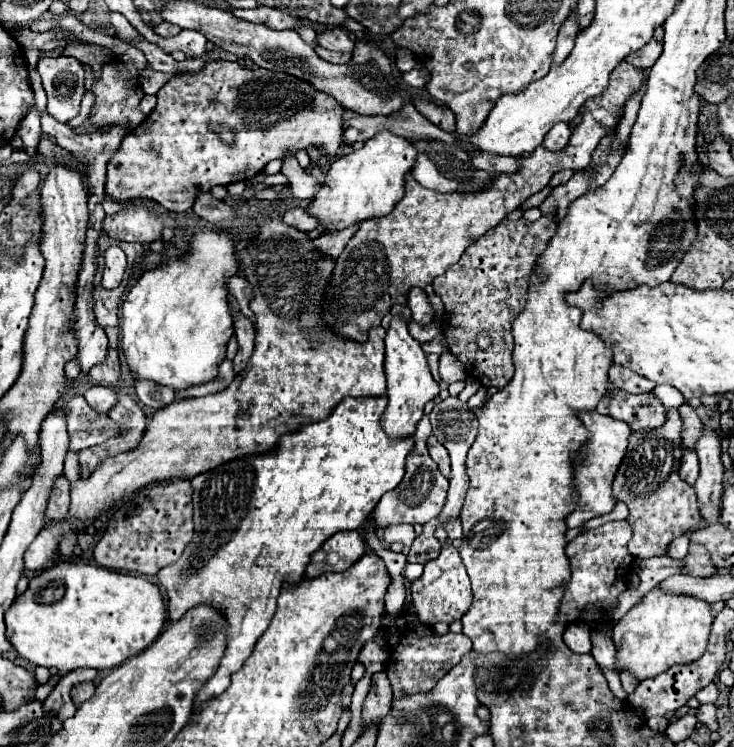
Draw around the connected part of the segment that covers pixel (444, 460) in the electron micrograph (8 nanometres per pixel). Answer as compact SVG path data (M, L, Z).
M430 437L430 439L428 439L428 449L430 449L430 457L436 461L440 473L450 479L450 457L448 457L446 449L442 447L442 443L440 443L438 439Z

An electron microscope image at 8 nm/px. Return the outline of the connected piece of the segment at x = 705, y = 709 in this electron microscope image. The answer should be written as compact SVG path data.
M714 703L700 705L696 709L696 719L702 721L710 731L716 731L718 729L718 723L716 723L716 705Z

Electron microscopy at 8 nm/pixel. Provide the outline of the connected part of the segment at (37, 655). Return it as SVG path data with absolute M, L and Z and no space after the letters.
M60 561L30 579L28 589L6 611L6 637L34 665L70 673L80 667L114 669L154 643L166 621L166 603L156 585L144 577L116 573L100 565Z

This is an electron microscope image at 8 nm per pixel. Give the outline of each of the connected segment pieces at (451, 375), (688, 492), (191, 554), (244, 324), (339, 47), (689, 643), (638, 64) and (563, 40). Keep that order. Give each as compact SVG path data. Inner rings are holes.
M446 351L440 355L440 377L446 383L456 383L456 381L464 381L468 375L464 365L450 351Z
M678 409L668 411L668 421L656 431L634 431L630 435L628 453L616 473L614 479L614 497L624 501L630 509L628 523L634 529L630 539L630 555L632 557L656 557L666 555L668 545L682 533L688 533L692 525L697 529L705 526L705 521L698 511L698 499L692 485L682 483L678 477L680 461L684 455L684 447L680 443L682 421Z
M382 395L382 397L358 397L358 399L346 397L344 401L340 401L340 405L332 411L332 415L328 419L324 419L320 423L302 425L296 433L282 437L280 439L280 445L278 445L278 449L274 453L242 457L242 459L224 463L224 465L220 465L220 467L216 467L216 469L212 469L208 473L200 473L198 477L190 479L192 481L192 487L194 487L194 537L186 545L186 549L182 551L182 557L178 561L170 563L168 567L164 567L158 573L158 579L160 579L160 585L162 585L164 593L166 593L166 597L168 597L168 617L170 617L170 621L180 621L186 615L186 611L194 609L200 603L206 603L206 605L218 609L224 615L224 619L226 619L226 651L224 651L224 657L220 659L220 665L216 669L216 673L202 685L202 691L196 693L194 705L192 705L192 713L196 713L202 707L202 703L206 703L208 699L218 697L230 685L230 675L236 673L246 663L246 659L250 657L250 653L252 653L258 637L270 625L270 617L276 611L276 597L282 591L284 583L298 585L302 581L302 577L304 577L306 565L310 563L310 555L314 551L318 551L322 547L322 543L326 539L330 539L334 533L360 529L360 525L366 521L366 517L370 517L370 513L374 511L374 507L380 501L380 497L386 491L394 489L402 481L402 477L404 477L404 461L406 461L406 455L410 453L410 449L414 449L414 439L412 437L406 437L406 439L390 439L382 431L382 427L380 427L380 415L384 413L386 403L388 403L386 395Z
M236 315L236 321L234 321L234 327L236 327L236 339L238 339L238 353L234 357L234 373L242 373L244 367L248 365L248 359L254 351L254 329L252 329L252 323L250 319L246 319L244 315Z
M328 25L322 33L316 35L316 45L322 45L326 49L332 51L352 51L354 49L354 41L348 37L348 33L342 27L332 27Z
M654 587L612 629L618 653L618 673L628 671L642 681L664 673L672 665L688 665L690 661L696 661L706 651L712 621L714 615L706 601L686 595L666 595Z
M658 27L658 31L654 33L652 41L648 45L644 45L642 49L630 53L624 61L630 61L630 65L634 65L636 69L650 69L658 57L660 57L663 50L663 36L664 30L663 27Z
M572 9L572 15L562 23L562 29L558 33L558 47L556 47L556 53L554 53L554 59L552 59L554 65L560 65L568 57L568 53L574 47L574 39L578 35L578 31L580 31L578 21L574 21L574 9Z

